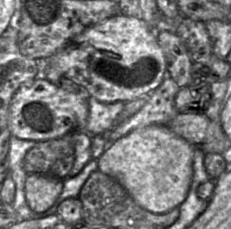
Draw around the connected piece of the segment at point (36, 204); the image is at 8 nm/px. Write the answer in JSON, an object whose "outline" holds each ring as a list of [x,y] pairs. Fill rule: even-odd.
{"outline":[[[31,173],[25,181],[25,197],[35,213],[49,210],[62,193],[64,179],[53,175]]]}

